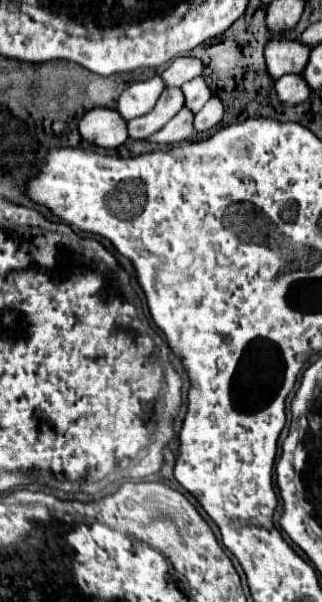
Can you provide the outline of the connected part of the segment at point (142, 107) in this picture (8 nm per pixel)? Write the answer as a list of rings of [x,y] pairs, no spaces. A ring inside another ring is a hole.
[[[160,76],[144,80],[144,82],[134,82],[132,86],[128,86],[116,104],[116,112],[128,122],[132,118],[144,116],[146,112],[150,112],[156,104],[156,100],[160,98],[164,90],[164,82]]]

